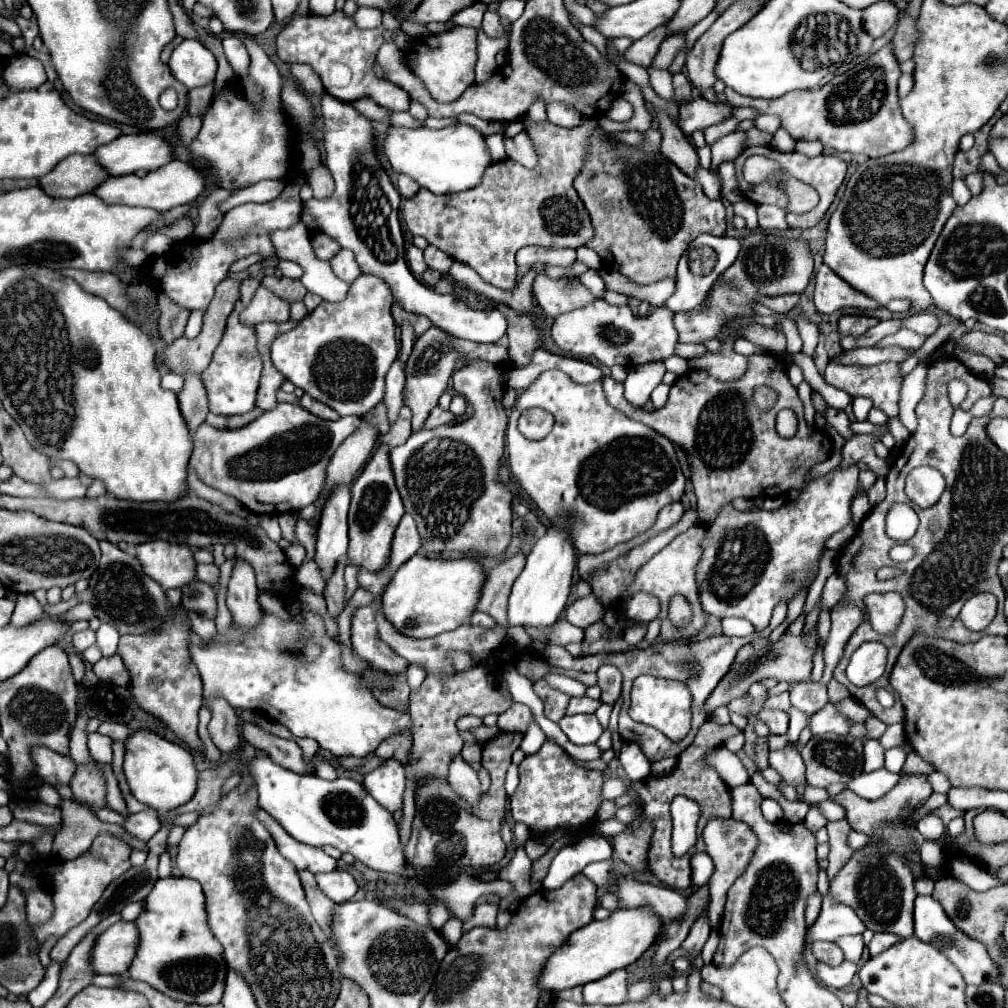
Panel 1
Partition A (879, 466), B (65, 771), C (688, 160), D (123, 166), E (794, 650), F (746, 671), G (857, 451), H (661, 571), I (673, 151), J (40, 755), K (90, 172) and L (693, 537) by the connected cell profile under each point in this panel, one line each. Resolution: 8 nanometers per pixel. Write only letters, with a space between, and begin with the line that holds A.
A G
B J
C I
D
E F
H L
K

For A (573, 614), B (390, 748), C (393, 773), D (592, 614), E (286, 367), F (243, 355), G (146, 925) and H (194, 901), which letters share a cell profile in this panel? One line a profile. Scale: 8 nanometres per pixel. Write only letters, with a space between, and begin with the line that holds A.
A D
B
C
E
F
G H

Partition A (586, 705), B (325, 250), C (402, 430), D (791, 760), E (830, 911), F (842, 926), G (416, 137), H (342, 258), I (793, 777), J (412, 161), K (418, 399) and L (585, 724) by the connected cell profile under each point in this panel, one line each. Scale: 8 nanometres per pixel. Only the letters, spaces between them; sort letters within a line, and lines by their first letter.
A
B
C
D I
E F
G J
H
K
L

